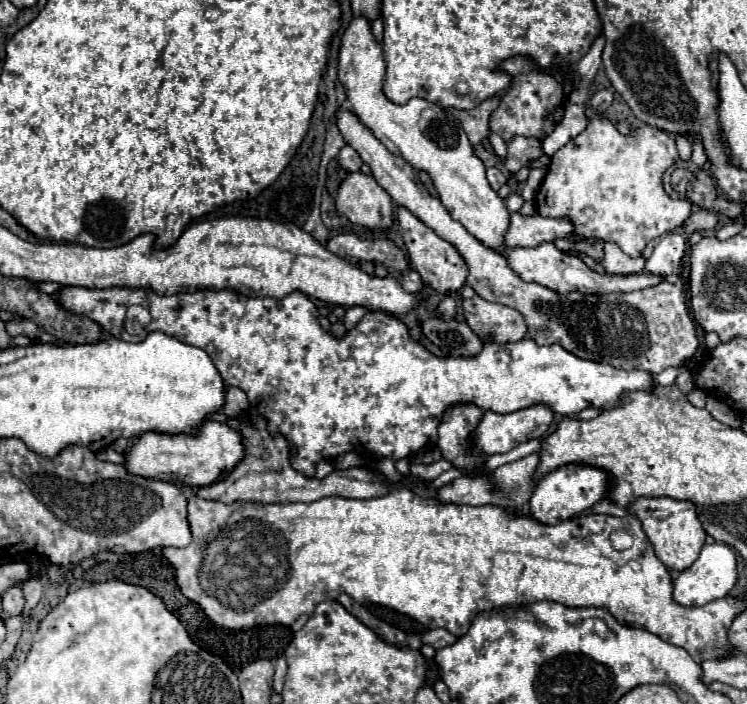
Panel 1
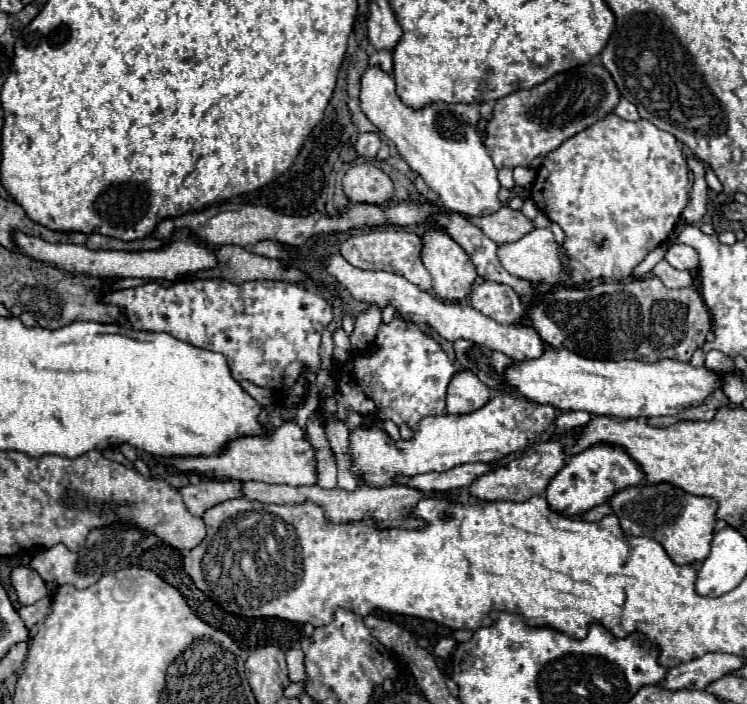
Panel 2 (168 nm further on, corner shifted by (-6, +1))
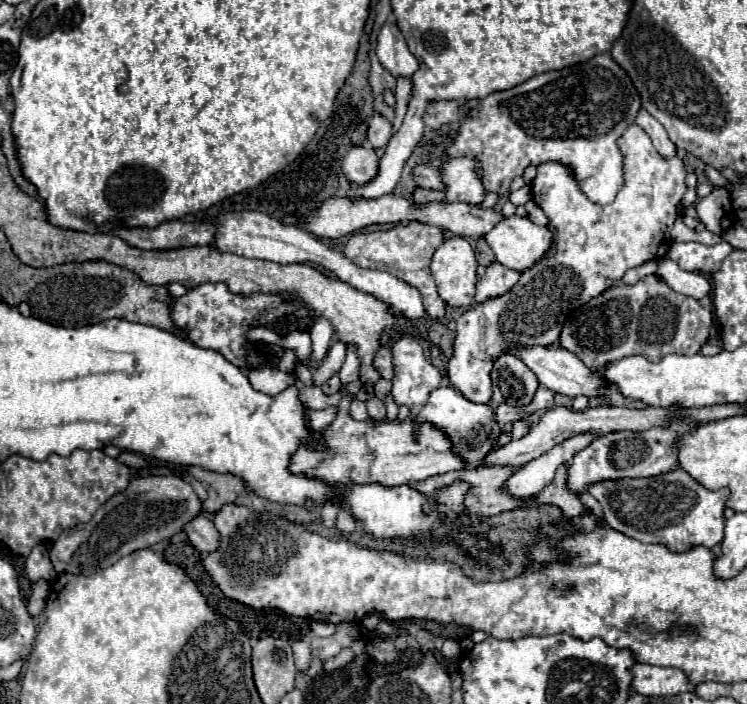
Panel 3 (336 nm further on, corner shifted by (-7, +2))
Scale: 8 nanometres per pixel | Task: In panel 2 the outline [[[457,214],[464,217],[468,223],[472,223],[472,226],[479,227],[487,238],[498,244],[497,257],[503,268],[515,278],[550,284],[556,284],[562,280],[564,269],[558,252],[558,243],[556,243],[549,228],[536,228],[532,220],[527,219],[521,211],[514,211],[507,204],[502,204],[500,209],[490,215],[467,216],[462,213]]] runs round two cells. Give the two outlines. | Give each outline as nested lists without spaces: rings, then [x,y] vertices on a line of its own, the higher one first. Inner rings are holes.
[[[507,204],[490,215],[467,216],[462,213],[458,215],[465,218],[472,226],[479,229],[494,241],[495,244],[510,243],[512,240],[519,240],[520,236],[536,229],[532,220],[527,219],[521,211],[514,211]]]
[[[549,228],[533,229],[520,236],[519,240],[498,244],[497,257],[503,268],[515,278],[526,279],[530,282],[547,282],[556,284],[562,280],[564,269],[558,252],[558,243]]]

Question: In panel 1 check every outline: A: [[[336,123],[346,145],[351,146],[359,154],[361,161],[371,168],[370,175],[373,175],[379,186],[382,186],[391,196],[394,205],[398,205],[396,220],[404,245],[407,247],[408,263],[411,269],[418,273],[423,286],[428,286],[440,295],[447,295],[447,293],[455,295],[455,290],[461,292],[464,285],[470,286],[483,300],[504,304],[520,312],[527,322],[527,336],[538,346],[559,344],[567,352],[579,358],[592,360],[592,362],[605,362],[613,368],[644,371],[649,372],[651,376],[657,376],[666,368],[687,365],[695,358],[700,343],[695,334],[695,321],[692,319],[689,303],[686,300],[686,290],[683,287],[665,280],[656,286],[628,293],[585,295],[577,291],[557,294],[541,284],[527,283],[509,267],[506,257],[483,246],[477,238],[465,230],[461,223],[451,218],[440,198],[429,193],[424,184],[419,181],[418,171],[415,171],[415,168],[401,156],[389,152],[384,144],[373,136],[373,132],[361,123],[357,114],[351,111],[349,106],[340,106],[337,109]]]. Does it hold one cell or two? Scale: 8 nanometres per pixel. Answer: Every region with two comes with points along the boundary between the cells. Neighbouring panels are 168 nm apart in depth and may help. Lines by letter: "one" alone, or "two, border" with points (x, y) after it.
A: two, border (398, 206), (406, 207), (452, 245), (466, 264), (468, 273), (465, 284)

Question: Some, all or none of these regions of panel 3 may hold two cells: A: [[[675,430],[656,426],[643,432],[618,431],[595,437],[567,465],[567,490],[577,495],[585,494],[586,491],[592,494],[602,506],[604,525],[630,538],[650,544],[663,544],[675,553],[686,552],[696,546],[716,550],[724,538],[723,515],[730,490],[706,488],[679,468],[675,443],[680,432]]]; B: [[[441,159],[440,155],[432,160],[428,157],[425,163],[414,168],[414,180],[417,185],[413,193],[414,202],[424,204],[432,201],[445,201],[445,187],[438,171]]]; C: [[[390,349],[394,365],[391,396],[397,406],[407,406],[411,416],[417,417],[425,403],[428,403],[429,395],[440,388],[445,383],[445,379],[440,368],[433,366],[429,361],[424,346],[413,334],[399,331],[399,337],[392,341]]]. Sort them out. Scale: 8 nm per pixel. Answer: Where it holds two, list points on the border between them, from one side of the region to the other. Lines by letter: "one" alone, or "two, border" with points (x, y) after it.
A: two, border (678, 467), (658, 475), (598, 481), (587, 490)
B: two, border (417, 187), (422, 186), (442, 189), (444, 191)
C: one

